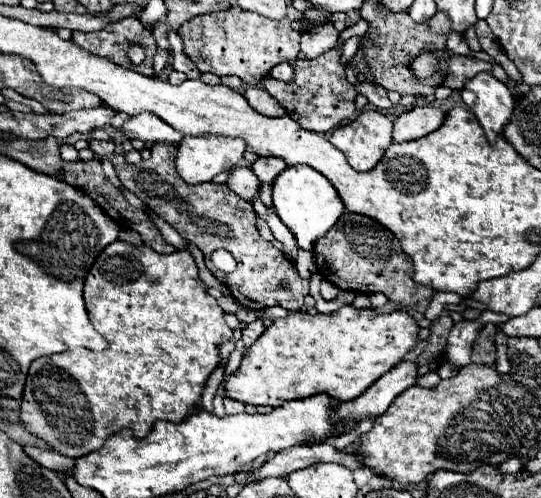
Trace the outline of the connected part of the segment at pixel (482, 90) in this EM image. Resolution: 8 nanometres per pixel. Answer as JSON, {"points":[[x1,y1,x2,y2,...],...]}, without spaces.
{"points":[[478,73,470,79,462,89,462,101,476,115,490,143,502,135,504,125,510,123,516,107,508,87,490,73]]}

